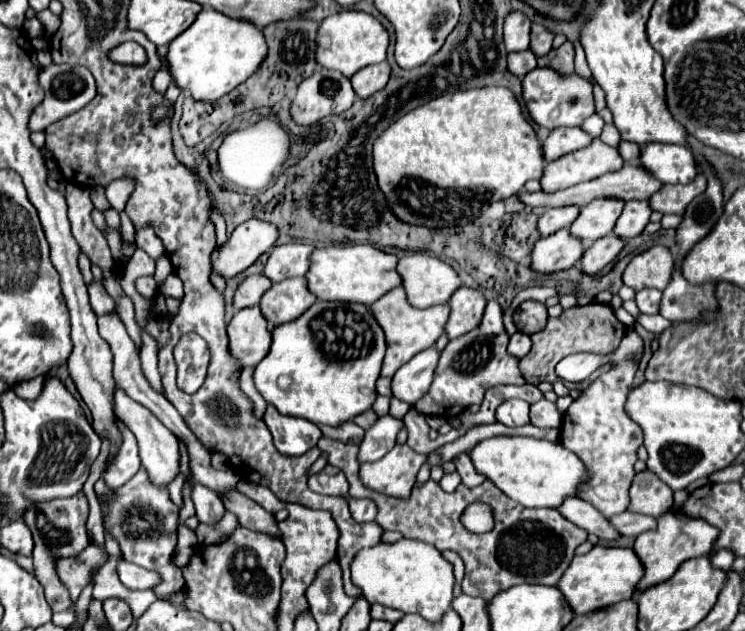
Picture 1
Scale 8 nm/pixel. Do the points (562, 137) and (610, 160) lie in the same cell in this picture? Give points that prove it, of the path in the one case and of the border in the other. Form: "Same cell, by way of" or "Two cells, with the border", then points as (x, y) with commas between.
Two cells, with the border (545, 163), (553, 162), (558, 158), (566, 156), (566, 154), (571, 154), (576, 150), (580, 150), (580, 148), (585, 148), (592, 143), (593, 139)

